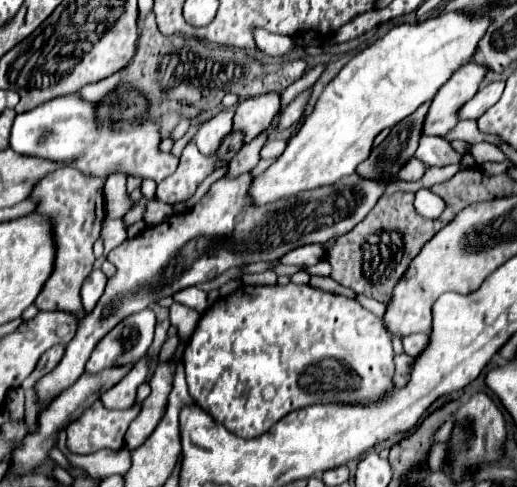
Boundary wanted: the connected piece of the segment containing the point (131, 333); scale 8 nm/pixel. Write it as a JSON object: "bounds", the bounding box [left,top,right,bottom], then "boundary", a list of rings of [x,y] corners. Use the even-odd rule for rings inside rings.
{"bounds":[85,308,157,374],"boundary":[[[145,308],[119,322],[107,336],[97,342],[85,372],[97,374],[107,368],[127,366],[141,360],[153,344],[155,324],[157,320],[151,308]]]}

